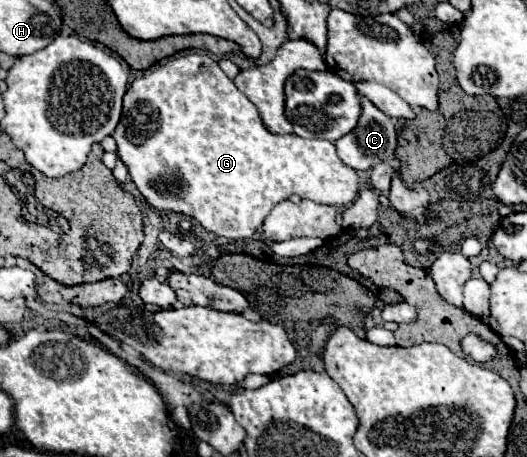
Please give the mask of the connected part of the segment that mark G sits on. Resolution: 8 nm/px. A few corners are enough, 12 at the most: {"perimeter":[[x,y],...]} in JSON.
{"perimeter":[[197,51],[123,97],[153,209],[251,239],[291,195],[345,207],[331,141],[275,135]]}

